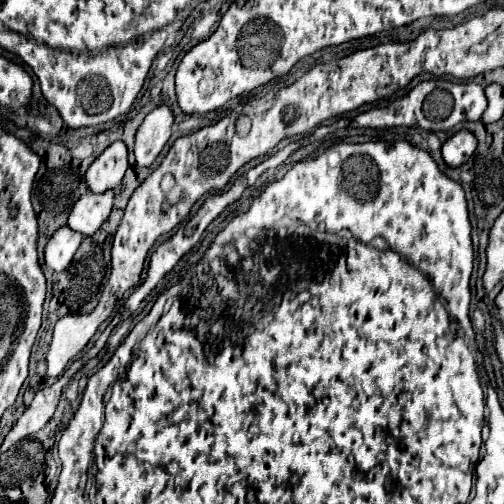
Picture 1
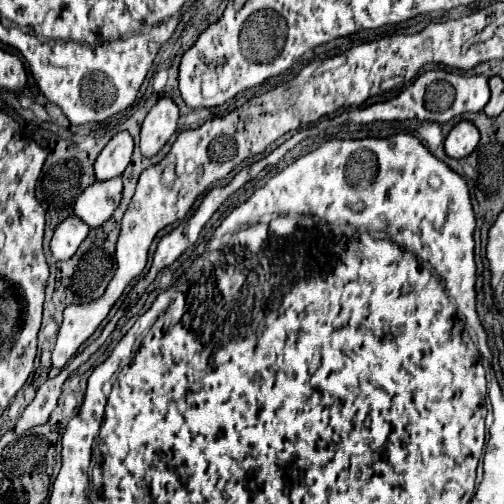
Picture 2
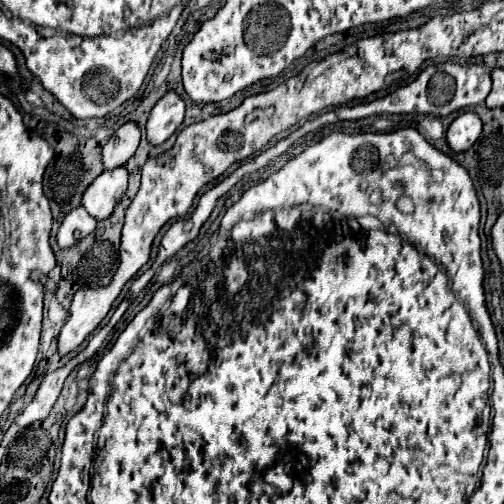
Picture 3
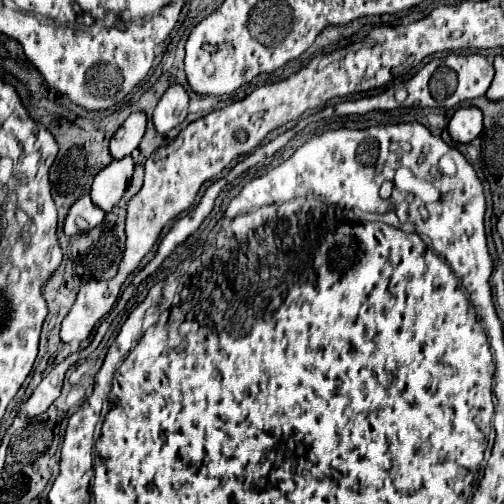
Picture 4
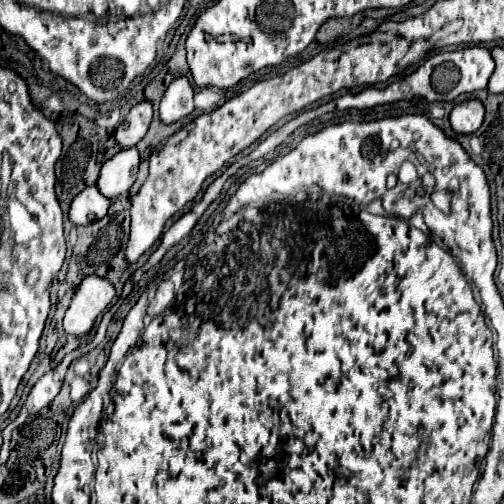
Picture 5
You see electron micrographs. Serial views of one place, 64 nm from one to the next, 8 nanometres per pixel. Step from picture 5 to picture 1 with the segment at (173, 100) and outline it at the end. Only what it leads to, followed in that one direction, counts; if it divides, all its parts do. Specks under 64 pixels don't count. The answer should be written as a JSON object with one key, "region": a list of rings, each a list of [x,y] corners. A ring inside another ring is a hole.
{"region":[[[166,104],[156,106],[144,118],[142,126],[136,132],[136,146],[134,146],[138,166],[150,166],[154,162],[154,158],[162,152],[172,134],[172,124],[174,124],[174,112]]]}

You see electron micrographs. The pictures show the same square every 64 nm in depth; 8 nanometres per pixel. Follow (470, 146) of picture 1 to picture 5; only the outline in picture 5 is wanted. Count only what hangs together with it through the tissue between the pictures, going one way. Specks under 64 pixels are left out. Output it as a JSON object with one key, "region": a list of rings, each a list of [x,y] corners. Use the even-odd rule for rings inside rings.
{"region":[[[466,100],[454,106],[450,112],[450,122],[456,134],[472,134],[480,128],[484,120],[484,104],[480,100]]]}

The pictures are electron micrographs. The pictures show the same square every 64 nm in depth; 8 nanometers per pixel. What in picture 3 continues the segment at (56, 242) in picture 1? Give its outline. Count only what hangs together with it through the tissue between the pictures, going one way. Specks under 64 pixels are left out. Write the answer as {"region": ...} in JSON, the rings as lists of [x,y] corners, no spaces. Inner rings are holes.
{"region":[[[76,206],[66,214],[66,218],[60,224],[58,230],[58,246],[70,248],[78,240],[82,240],[86,234],[90,234],[96,228],[98,220],[86,212],[84,206]]]}

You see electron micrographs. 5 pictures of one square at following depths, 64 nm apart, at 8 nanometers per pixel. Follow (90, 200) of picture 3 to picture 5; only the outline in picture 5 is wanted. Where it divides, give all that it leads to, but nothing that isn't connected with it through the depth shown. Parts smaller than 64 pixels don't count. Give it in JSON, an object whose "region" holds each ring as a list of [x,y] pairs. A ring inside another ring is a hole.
{"region":[[[124,148],[116,156],[112,156],[110,160],[104,162],[96,184],[100,184],[100,190],[110,198],[124,194],[134,184],[136,174],[138,174],[138,166],[140,166],[138,150]]]}

